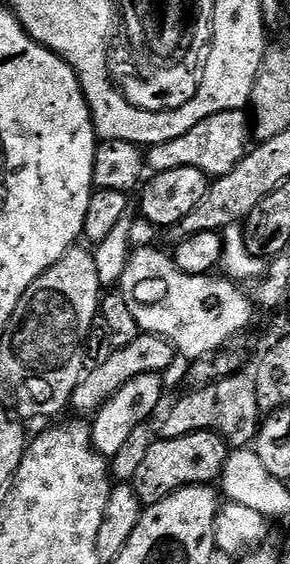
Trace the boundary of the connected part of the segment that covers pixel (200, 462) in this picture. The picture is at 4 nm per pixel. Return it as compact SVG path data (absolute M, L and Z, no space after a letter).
M192 433L179 439L154 440L139 469L135 492L142 502L152 503L170 497L188 485L207 485L222 476L225 462L229 459L230 446L217 433Z

